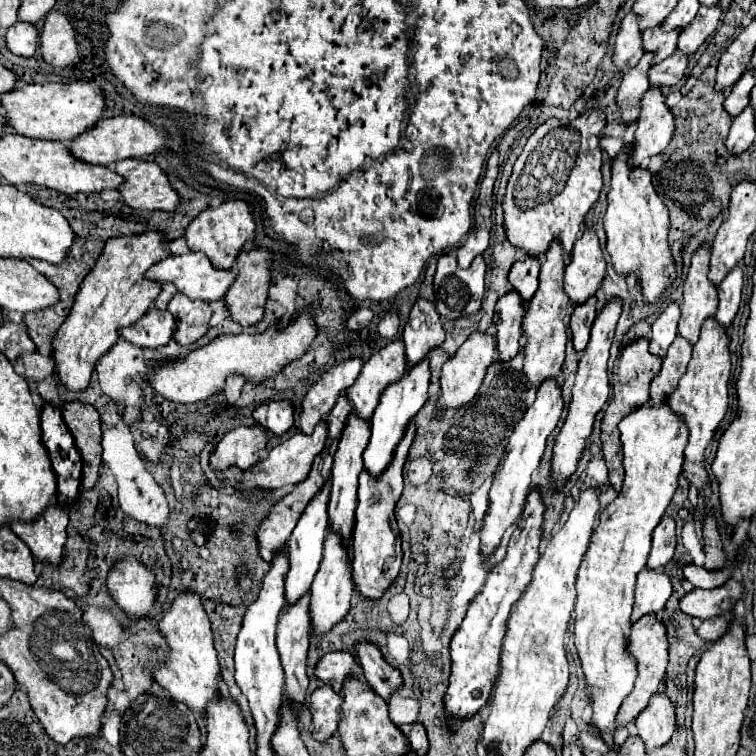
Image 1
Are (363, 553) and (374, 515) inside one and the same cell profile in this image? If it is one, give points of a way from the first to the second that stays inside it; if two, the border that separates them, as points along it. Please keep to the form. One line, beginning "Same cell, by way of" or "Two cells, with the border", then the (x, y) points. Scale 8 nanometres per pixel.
Same cell, by way of (373, 535)

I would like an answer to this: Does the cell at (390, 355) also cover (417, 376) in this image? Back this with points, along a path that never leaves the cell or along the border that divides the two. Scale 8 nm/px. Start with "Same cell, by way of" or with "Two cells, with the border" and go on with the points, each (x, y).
Two cells, with the border (369, 422), (372, 420), (377, 404), (380, 403), (380, 397), (384, 389), (388, 385), (393, 385), (400, 381), (406, 374), (407, 368)

